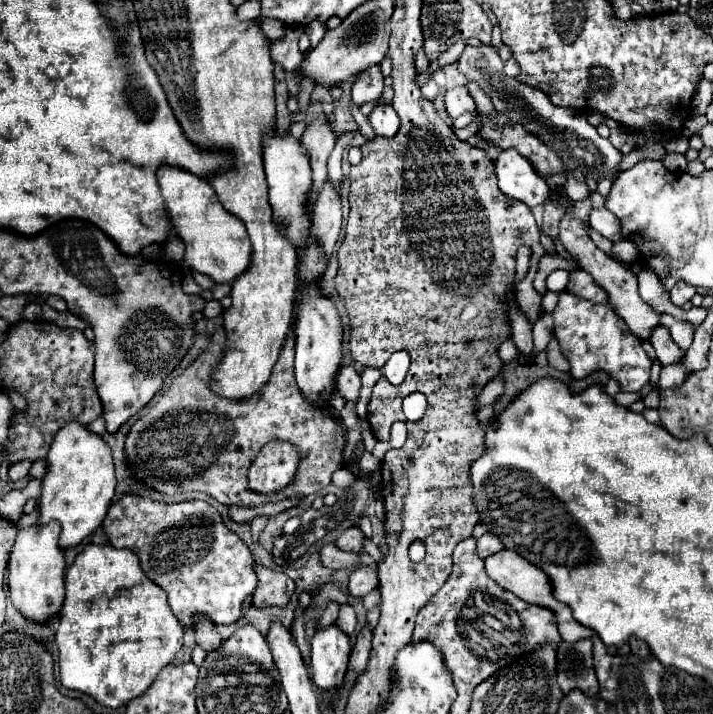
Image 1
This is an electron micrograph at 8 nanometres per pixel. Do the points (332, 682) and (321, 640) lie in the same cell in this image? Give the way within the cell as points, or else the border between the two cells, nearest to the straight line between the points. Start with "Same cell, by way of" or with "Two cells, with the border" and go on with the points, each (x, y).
Same cell, by way of (319, 653)

